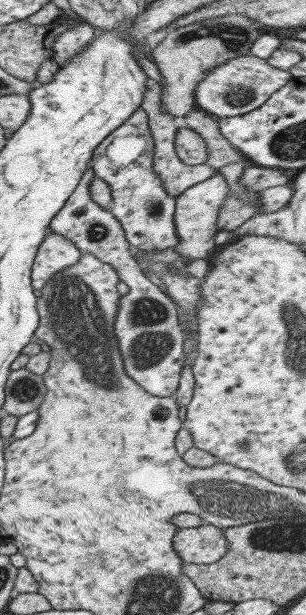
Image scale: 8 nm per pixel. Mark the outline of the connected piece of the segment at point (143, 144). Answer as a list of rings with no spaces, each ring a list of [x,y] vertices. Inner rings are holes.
[[[137,107],[135,113],[110,133],[105,142],[95,148],[90,167],[94,175],[110,185],[110,213],[120,221],[131,247],[143,251],[161,251],[179,244],[175,234],[174,212],[176,197],[170,197],[161,176],[153,168],[155,142],[148,126],[146,111]]]

